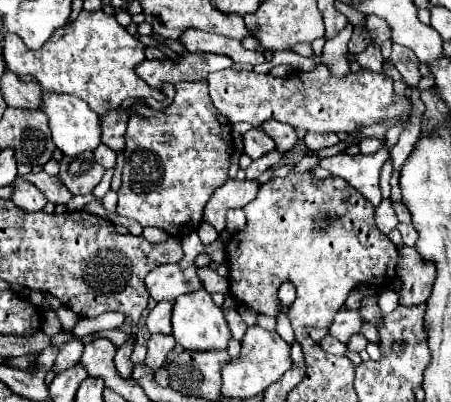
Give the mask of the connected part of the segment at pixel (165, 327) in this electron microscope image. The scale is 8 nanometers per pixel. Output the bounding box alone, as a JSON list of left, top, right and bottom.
[145,301,173,335]

